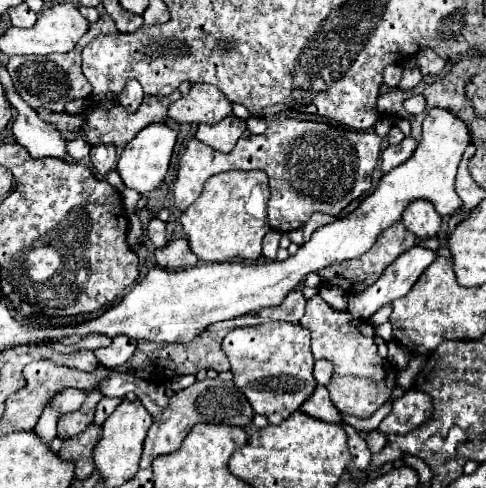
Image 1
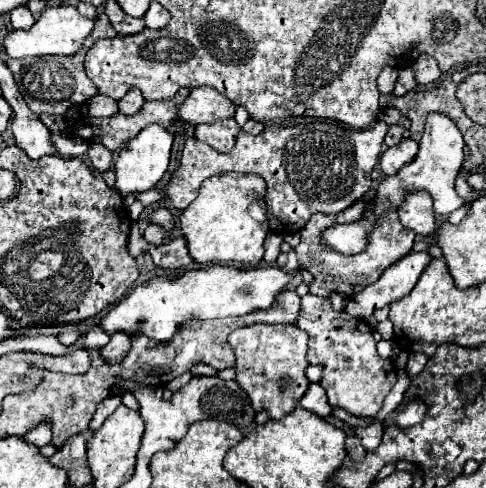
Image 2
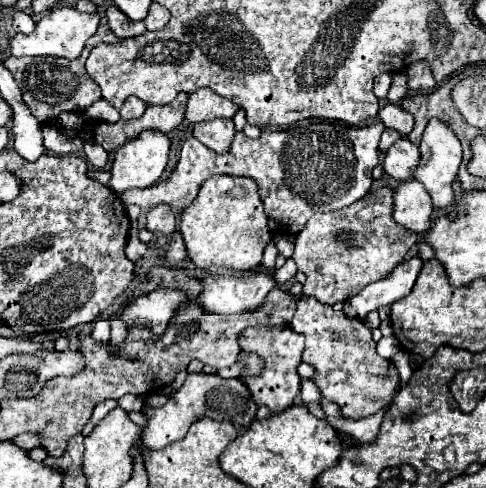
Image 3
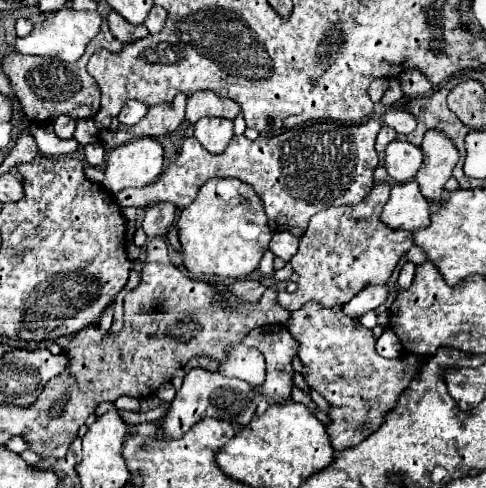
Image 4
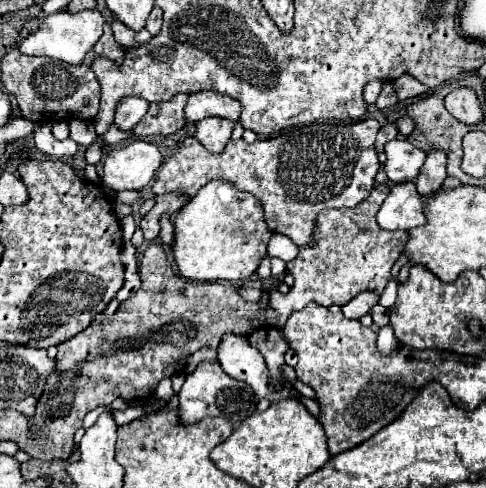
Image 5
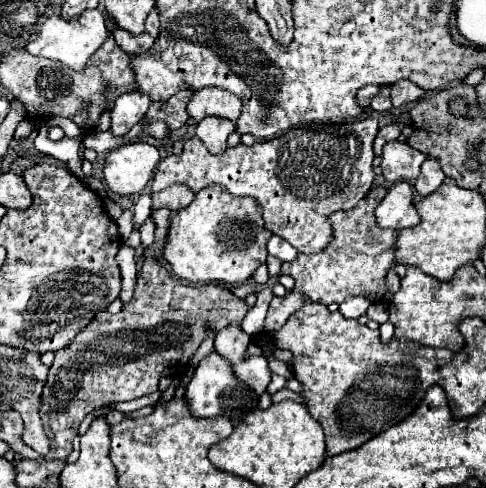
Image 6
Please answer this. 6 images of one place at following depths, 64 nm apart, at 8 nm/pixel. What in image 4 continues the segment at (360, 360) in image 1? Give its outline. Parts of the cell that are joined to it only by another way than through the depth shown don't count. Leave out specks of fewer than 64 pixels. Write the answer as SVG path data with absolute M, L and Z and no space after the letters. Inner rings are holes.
M308 302L292 312L286 328L300 344L298 358L304 366L302 376L306 384L320 392L330 404L328 436L336 452L352 448L376 432L386 414L396 408L400 394L420 374L426 362L424 356L410 352L394 360L382 358L374 350L372 330L364 328L358 320L328 310L316 302Z

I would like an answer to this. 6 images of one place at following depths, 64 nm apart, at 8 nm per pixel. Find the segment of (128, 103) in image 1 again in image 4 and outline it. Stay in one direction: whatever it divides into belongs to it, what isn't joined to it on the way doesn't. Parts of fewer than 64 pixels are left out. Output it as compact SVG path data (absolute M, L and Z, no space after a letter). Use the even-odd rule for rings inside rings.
M128 100L122 106L120 114L118 114L118 122L122 126L134 126L134 124L138 124L140 118L144 118L146 110L148 110L148 106L144 102L140 102L140 100Z

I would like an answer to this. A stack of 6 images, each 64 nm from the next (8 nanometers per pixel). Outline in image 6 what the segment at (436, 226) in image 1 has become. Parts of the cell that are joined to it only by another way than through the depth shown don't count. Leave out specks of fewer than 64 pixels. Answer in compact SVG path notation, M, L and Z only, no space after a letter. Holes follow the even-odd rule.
M396 182L388 188L388 194L376 208L376 222L382 228L402 230L418 224L420 216L412 208L414 204L414 190L408 182Z

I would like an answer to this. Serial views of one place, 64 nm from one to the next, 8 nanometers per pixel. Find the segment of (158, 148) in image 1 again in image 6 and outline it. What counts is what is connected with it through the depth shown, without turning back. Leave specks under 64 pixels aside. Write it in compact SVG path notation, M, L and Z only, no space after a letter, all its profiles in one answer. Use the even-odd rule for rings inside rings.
M128 142L108 152L104 162L104 184L118 196L140 194L150 182L160 154L148 142Z

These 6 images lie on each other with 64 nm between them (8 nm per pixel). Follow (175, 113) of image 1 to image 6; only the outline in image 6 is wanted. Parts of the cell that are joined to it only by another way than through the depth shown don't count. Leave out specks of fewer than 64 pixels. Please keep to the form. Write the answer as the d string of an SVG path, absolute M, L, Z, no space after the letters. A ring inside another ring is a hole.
M220 88L196 90L188 102L188 114L194 120L200 120L204 116L222 116L236 122L240 118L240 108L242 102L236 98L236 94Z

